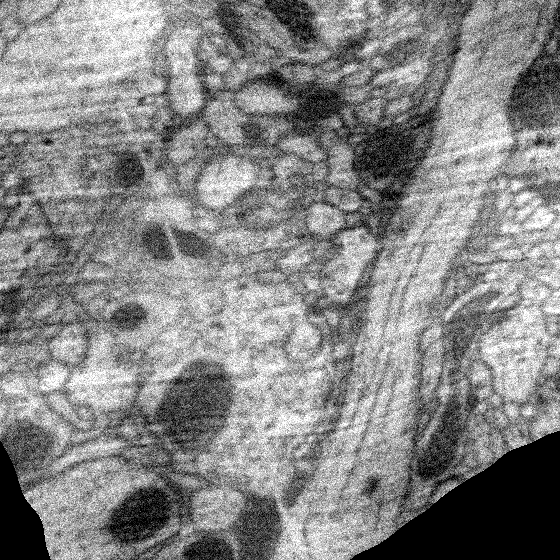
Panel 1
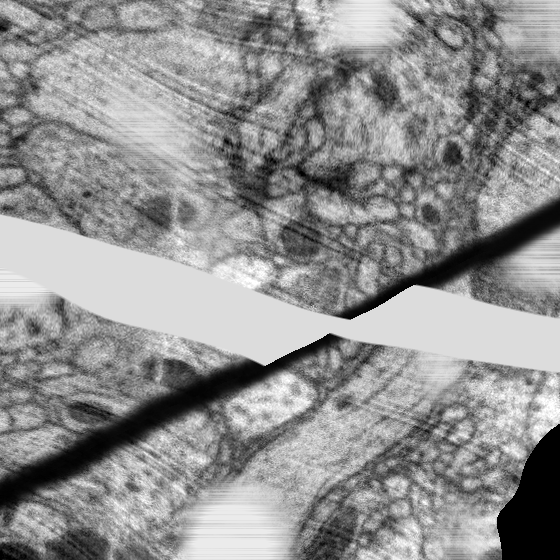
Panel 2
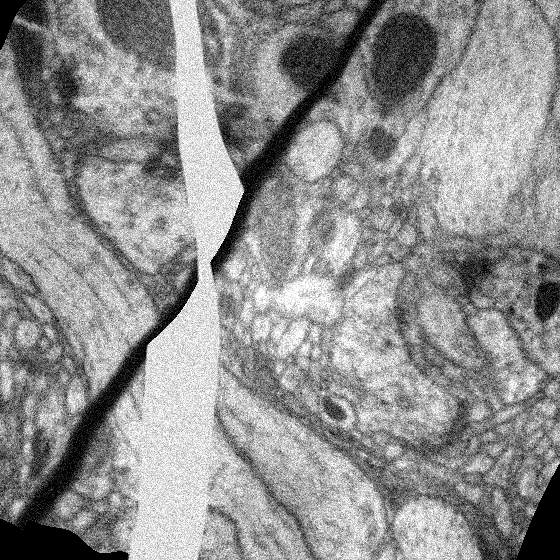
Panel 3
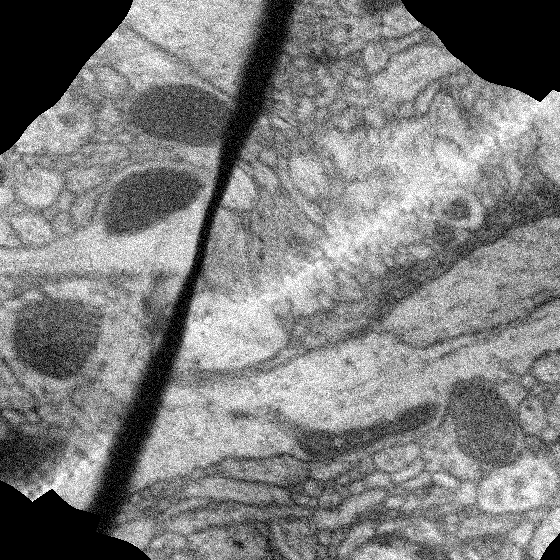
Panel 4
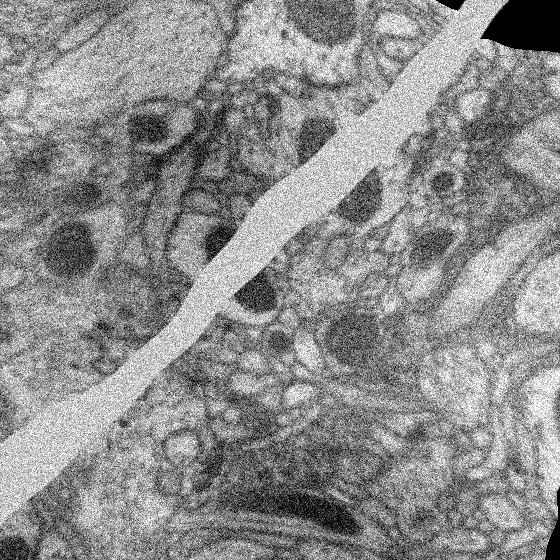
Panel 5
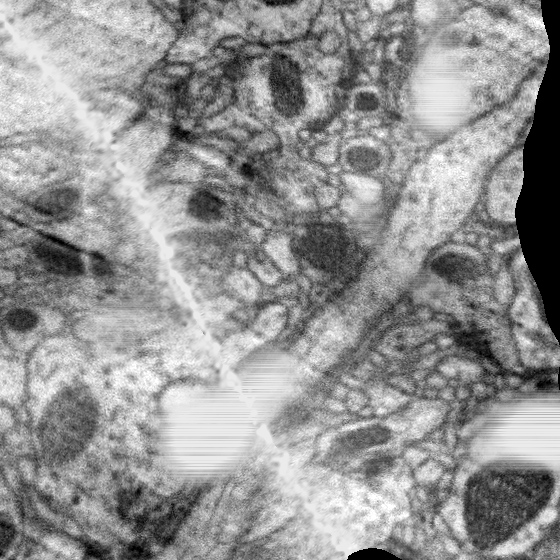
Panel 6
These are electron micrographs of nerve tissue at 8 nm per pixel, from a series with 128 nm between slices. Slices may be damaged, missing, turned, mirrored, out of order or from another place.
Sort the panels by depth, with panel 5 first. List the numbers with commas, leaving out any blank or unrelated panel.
5, 6, 1, 2, 3, 4

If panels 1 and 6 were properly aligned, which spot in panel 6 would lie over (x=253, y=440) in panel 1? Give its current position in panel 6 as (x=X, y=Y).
(x=106, y=491)

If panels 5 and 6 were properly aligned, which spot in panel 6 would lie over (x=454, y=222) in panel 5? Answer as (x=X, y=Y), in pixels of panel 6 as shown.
(x=387, y=143)

